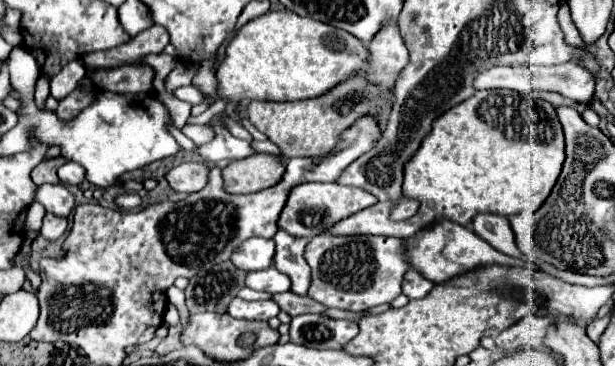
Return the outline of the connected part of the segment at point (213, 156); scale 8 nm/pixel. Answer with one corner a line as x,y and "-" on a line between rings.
213,117
209,125
215,129
215,139
213,139
211,143
201,145
197,148
184,144
181,130
175,129
176,127
173,123
171,123
171,127
169,127
169,132
175,137
183,149
196,151
205,161
213,161
213,163
217,163
217,161
221,161
221,159
239,161
239,159
245,159
245,157
251,157
251,155
257,153
257,151
251,147
249,141
243,141
243,139
233,137
233,135
219,123
219,117

